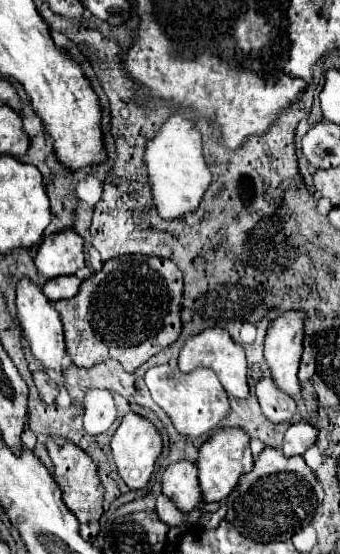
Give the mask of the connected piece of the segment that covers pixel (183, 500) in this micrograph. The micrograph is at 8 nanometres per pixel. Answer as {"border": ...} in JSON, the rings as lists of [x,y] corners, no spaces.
{"border":[[[189,461],[171,463],[163,473],[163,495],[167,495],[177,509],[189,513],[199,505],[199,485],[197,467]]]}

